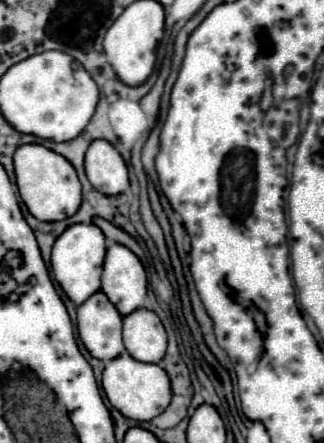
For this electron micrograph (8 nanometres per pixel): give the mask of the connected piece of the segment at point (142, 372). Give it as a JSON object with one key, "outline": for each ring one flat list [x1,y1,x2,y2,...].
{"outline":[[129,353,107,361,101,385,107,393,109,403,121,415,135,421,151,421,155,415,161,415,171,403,171,379,167,379,167,371,163,371,163,367,157,363,141,363]]}

